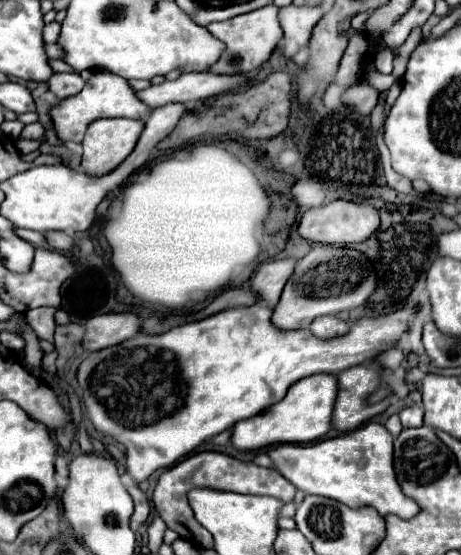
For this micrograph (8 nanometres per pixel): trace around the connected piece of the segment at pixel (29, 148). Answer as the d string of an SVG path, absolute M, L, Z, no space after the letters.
M20 137L20 139L16 141L16 147L18 147L22 153L32 153L32 151L36 151L44 141L46 141L44 137L42 137L42 139L26 139L26 137Z

